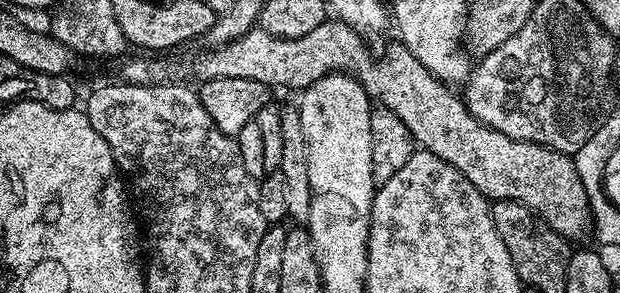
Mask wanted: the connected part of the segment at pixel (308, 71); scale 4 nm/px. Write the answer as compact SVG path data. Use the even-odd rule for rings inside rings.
M337 18L327 19L326 23L316 26L316 30L311 30L300 38L280 38L268 34L260 26L255 26L248 30L248 34L224 46L207 47L206 52L196 53L190 68L186 64L176 64L170 60L149 60L146 57L149 55L139 55L142 56L139 60L130 60L123 66L121 79L128 84L169 84L174 81L185 81L187 79L185 76L191 72L196 78L195 81L198 82L212 78L252 78L252 82L264 82L274 90L277 88L305 90L328 74L345 72L364 86L364 90L375 105L396 114L396 118L400 118L400 122L408 126L410 137L414 139L419 149L436 154L444 158L444 162L456 166L456 170L460 170L460 174L464 174L464 178L468 178L468 182L472 182L472 186L476 186L476 190L480 190L483 196L491 201L515 200L517 204L526 205L533 212L537 212L546 221L547 226L556 230L561 236L573 238L573 236L585 234L586 227L592 219L590 201L586 199L586 191L580 182L573 159L567 153L555 152L554 149L546 148L543 144L508 138L494 128L489 128L487 124L481 124L466 109L465 99L461 95L453 96L446 89L449 87L443 81L437 80L407 50L405 44L401 42L390 44L379 60L373 60L369 50L366 49L365 42L367 41L359 35L357 30L349 28Z

